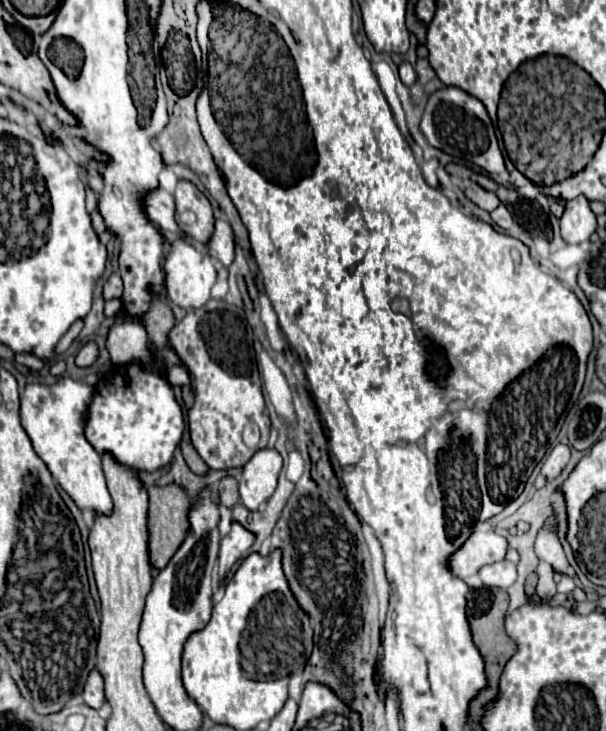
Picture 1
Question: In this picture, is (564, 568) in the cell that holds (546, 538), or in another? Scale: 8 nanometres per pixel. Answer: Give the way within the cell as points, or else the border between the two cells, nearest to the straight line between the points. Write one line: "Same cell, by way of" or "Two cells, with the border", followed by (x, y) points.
Same cell, by way of (558, 553)

